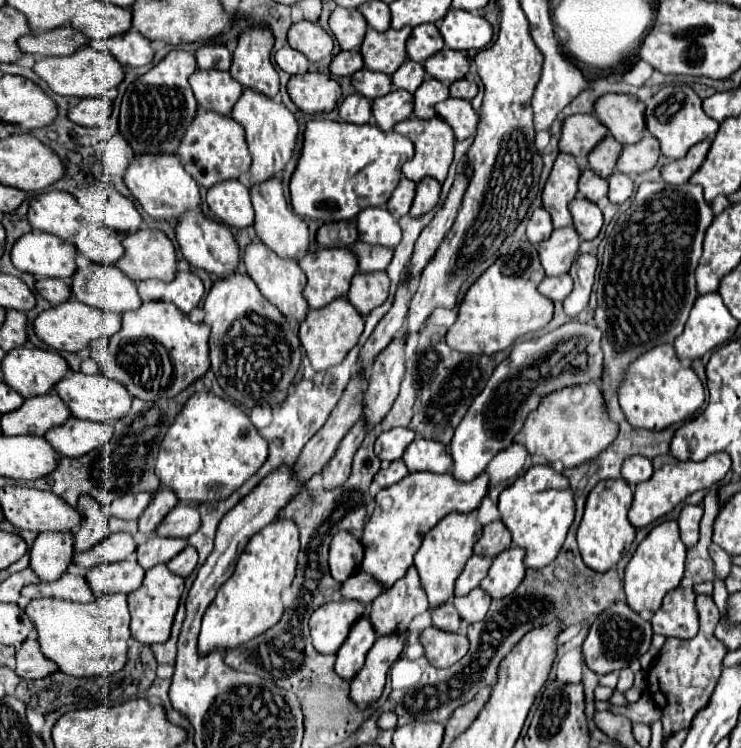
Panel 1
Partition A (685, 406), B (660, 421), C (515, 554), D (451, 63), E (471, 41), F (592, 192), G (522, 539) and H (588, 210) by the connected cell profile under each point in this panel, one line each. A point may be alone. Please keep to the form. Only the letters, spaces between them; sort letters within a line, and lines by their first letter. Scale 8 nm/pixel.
A B
C
D
E
F
G
H

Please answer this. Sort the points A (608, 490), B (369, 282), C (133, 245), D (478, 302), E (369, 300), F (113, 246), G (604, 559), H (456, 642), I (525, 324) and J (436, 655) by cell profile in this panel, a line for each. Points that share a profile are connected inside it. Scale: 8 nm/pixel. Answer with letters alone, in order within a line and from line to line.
A G
B E
C
D I
F
H J

